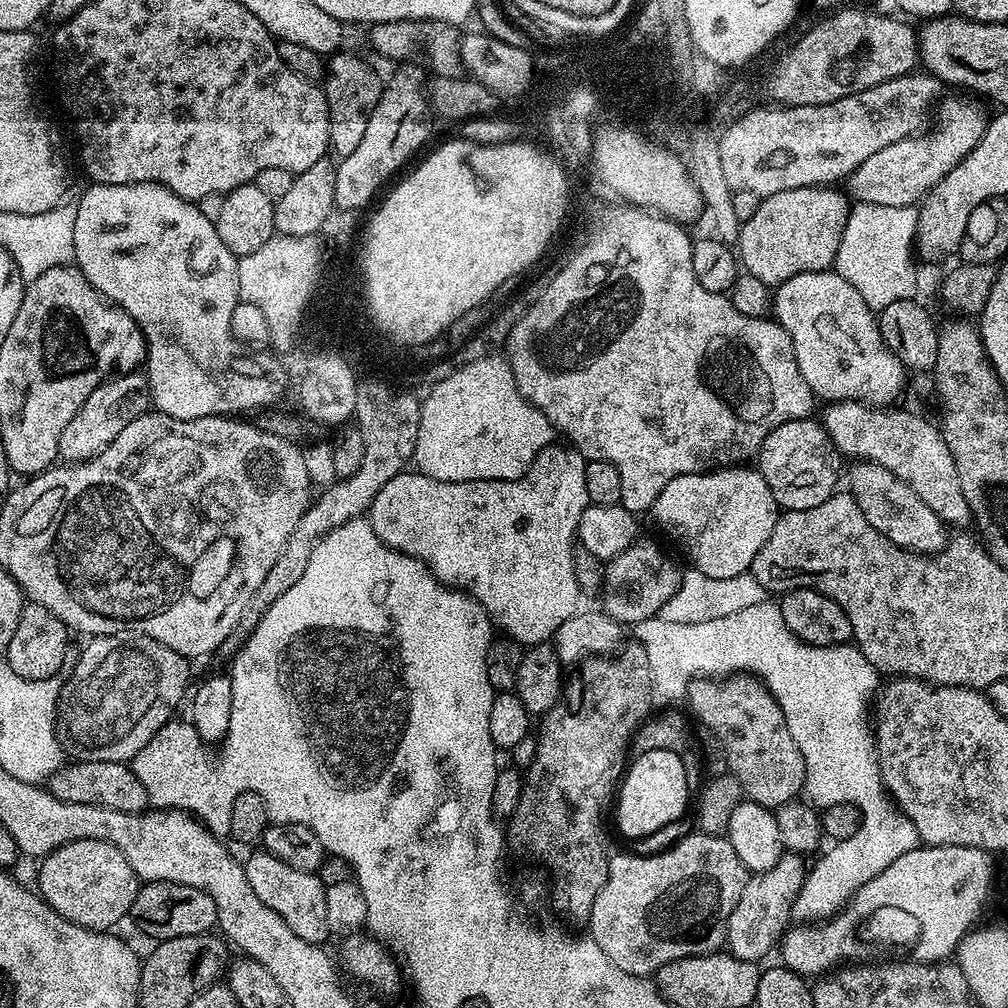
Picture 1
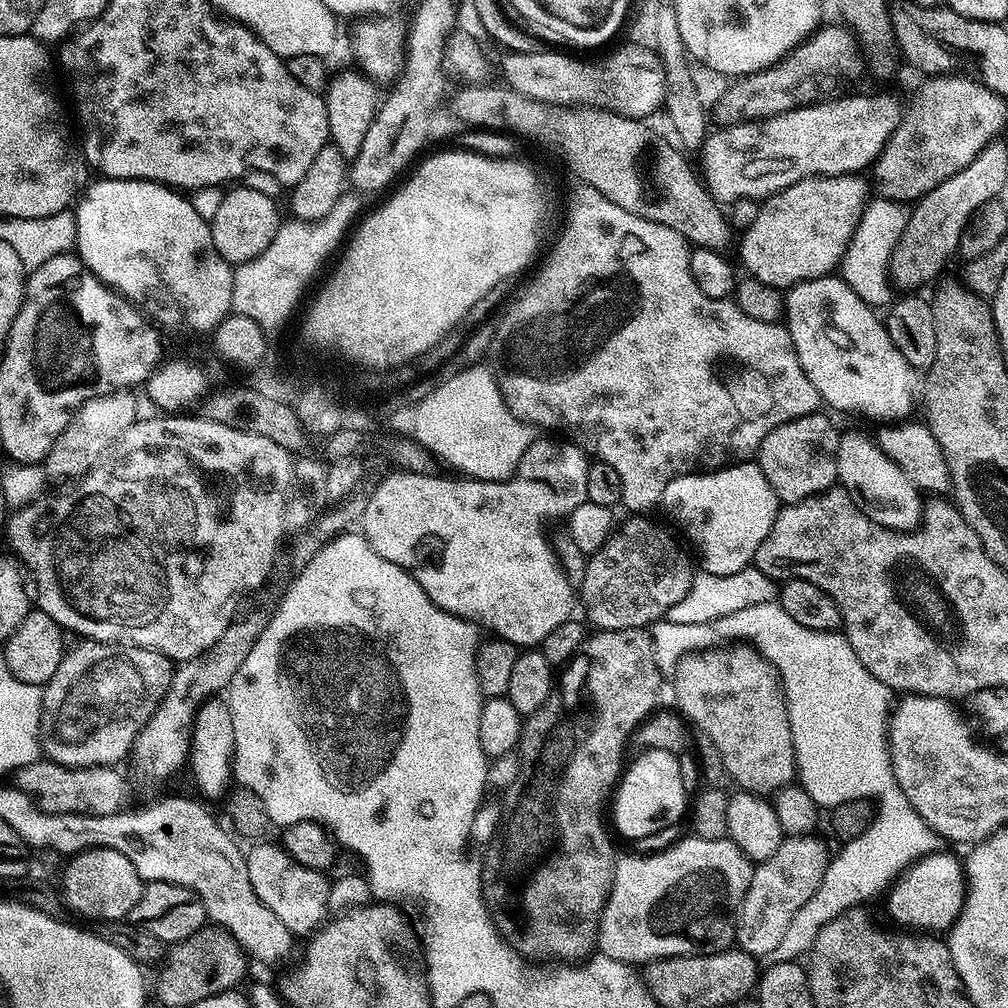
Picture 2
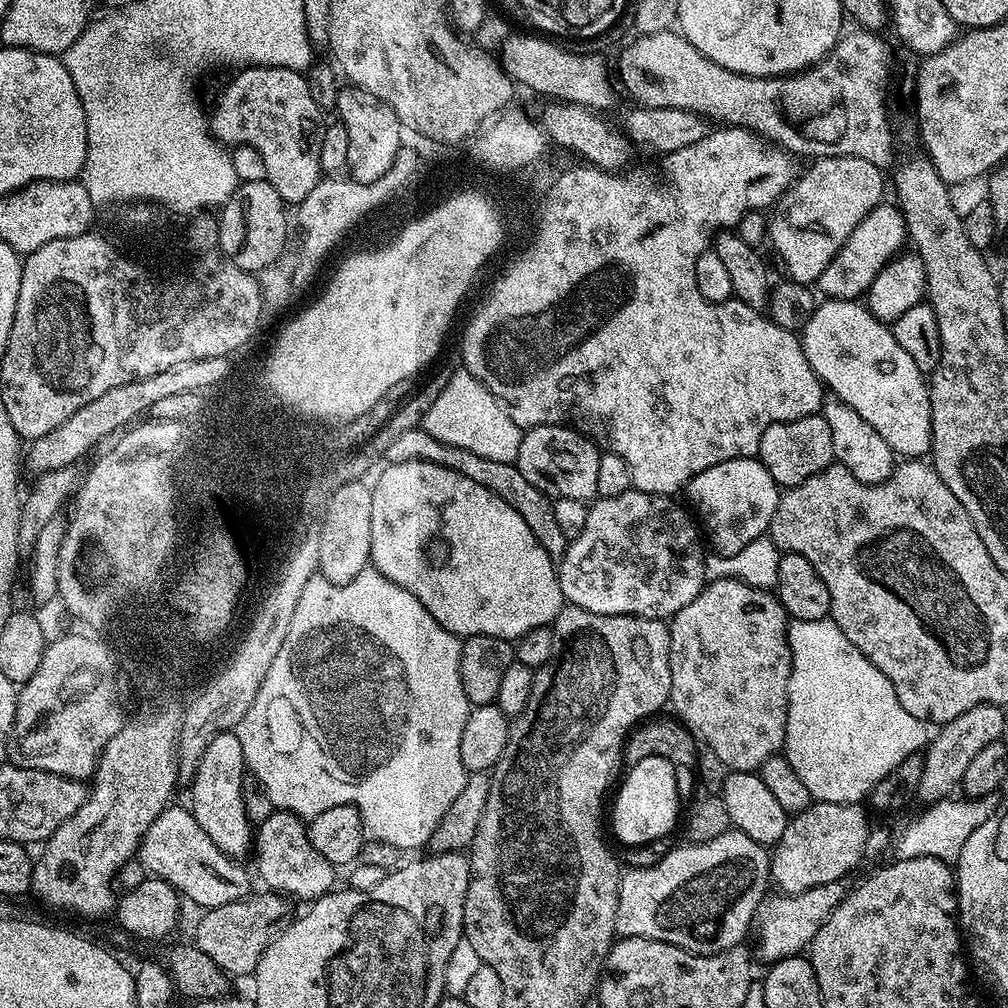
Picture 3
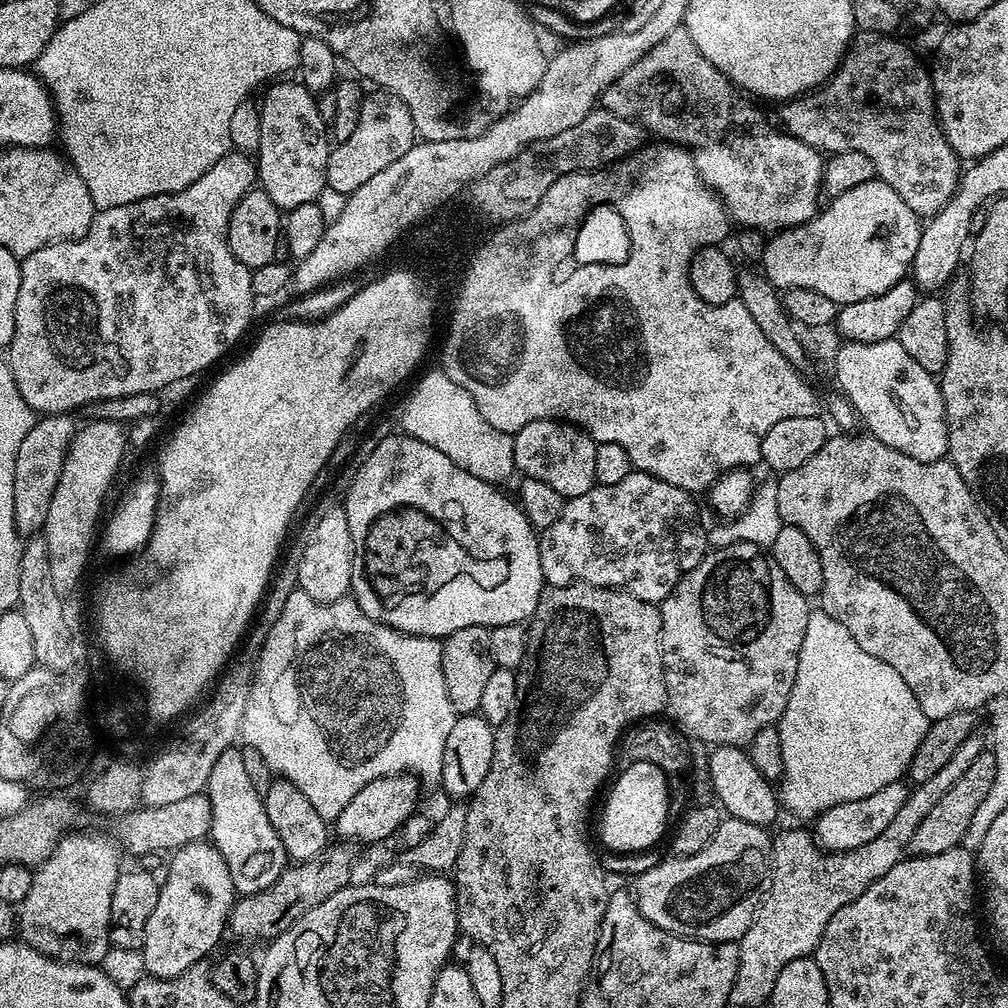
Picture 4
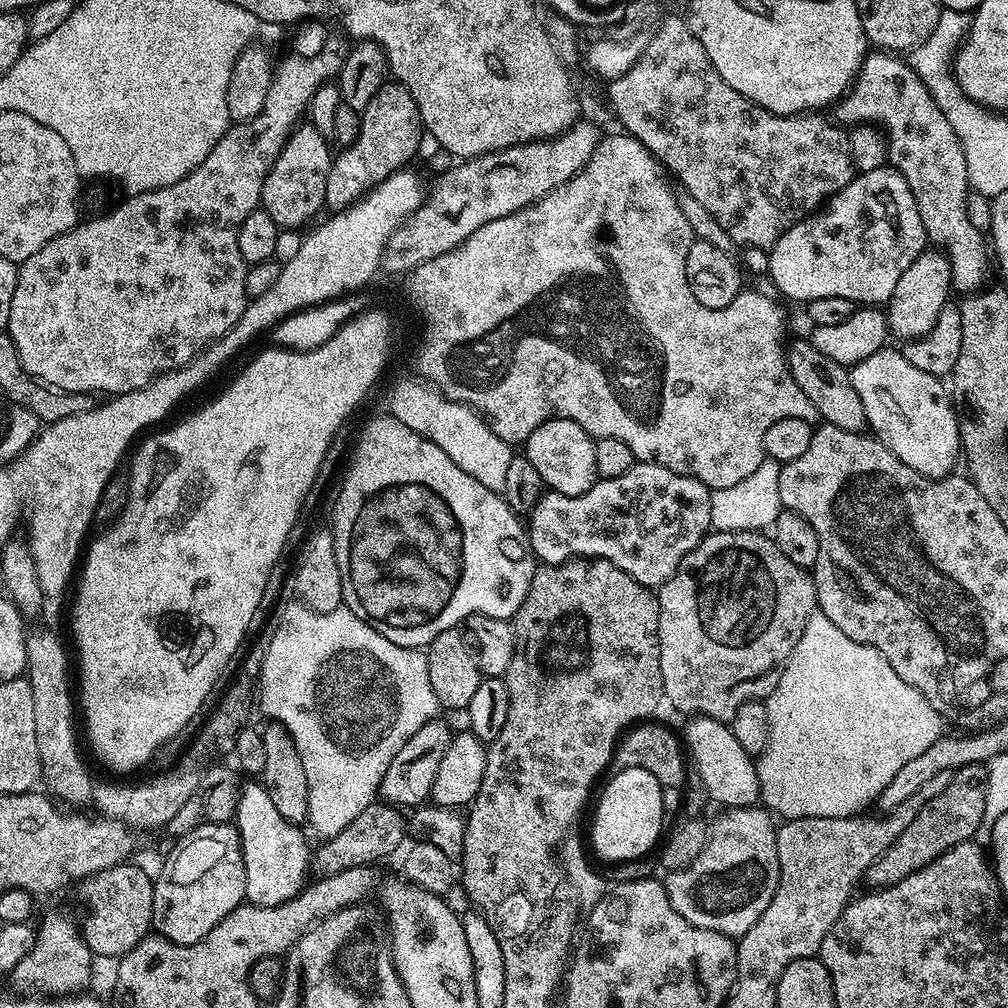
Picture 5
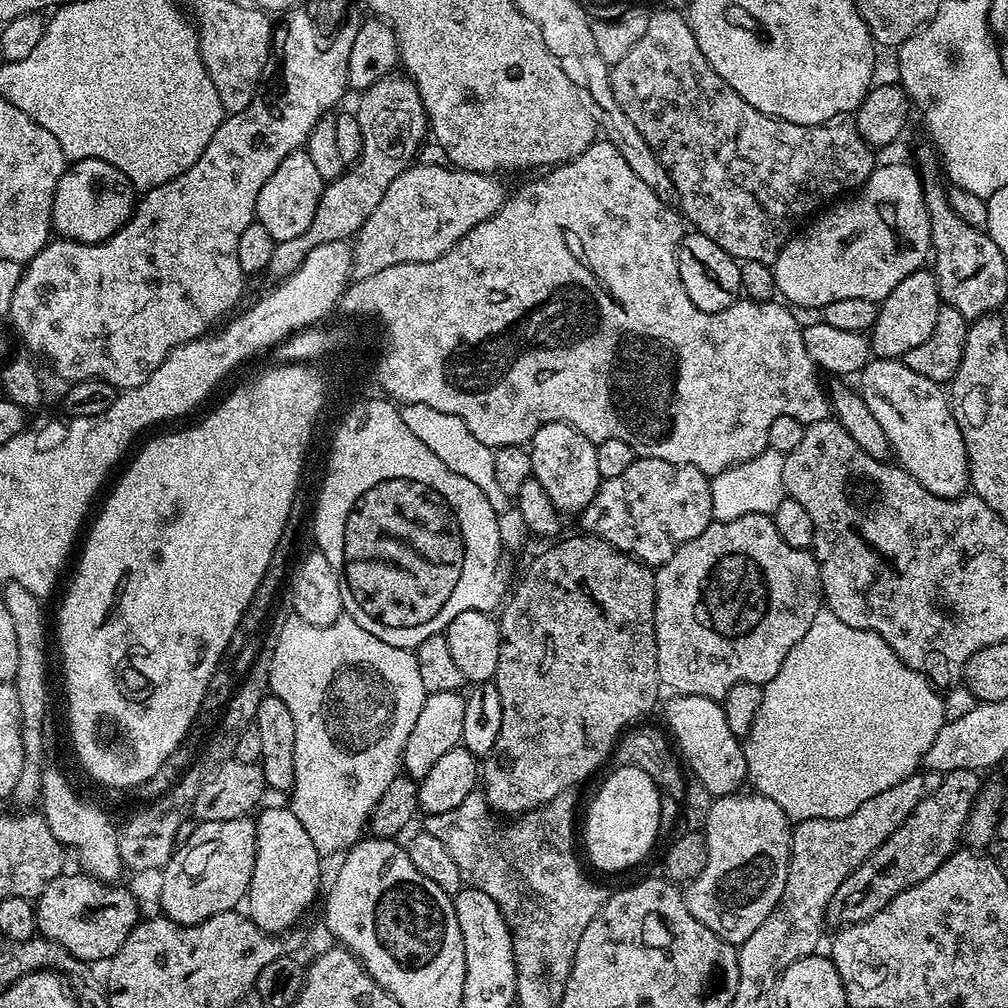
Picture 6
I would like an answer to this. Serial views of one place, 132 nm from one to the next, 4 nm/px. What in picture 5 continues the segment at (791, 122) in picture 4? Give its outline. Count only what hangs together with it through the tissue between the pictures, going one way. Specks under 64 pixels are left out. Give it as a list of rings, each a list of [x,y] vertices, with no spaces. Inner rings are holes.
[[[887,50],[869,51],[848,91],[835,101],[835,108],[834,120],[837,125],[875,126],[882,133],[888,145],[887,163],[900,172],[902,178],[906,178],[906,186],[910,186],[914,194],[925,234],[933,245],[948,253],[953,289],[960,294],[971,294],[982,288],[986,282],[984,275],[988,272],[988,260],[990,264],[990,248],[985,233],[974,230],[970,218],[966,218],[966,198],[970,195],[966,154],[958,142],[958,134],[954,134],[954,126],[946,122],[946,114],[938,110],[930,90],[926,90],[911,63]]]

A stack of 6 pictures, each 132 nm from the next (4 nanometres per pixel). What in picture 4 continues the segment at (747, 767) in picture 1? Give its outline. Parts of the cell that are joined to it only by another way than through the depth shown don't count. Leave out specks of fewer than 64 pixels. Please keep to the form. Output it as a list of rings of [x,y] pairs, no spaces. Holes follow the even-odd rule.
[[[738,542],[705,552],[702,562],[684,574],[669,596],[658,604],[668,695],[666,708],[669,713],[672,711],[671,719],[689,737],[696,736],[692,738],[709,746],[729,744],[744,748],[758,730],[773,727],[786,710],[798,674],[798,654],[802,650],[802,638],[806,638],[810,611],[808,604],[809,597],[794,590],[790,578],[782,574],[761,545]]]

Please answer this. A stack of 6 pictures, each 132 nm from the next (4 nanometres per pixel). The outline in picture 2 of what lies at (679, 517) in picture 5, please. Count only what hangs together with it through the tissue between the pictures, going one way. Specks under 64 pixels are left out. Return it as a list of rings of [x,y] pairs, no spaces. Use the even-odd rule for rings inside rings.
[[[632,514],[624,525],[617,527],[604,547],[588,556],[588,566],[580,585],[582,602],[593,627],[601,631],[649,627],[663,619],[671,606],[676,605],[692,589],[696,570],[694,560],[680,549],[680,544],[660,524],[647,520],[647,515]]]

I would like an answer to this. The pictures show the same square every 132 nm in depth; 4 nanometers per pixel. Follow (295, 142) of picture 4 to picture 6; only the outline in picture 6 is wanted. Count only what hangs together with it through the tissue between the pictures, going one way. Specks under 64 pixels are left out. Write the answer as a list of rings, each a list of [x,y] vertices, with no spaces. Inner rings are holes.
[[[308,151],[286,154],[278,170],[266,178],[266,186],[258,190],[255,223],[266,226],[270,238],[274,238],[276,243],[287,245],[298,238],[298,234],[306,234],[306,230],[310,230],[310,222],[314,222],[314,210],[318,210],[318,198],[324,192],[325,183]]]

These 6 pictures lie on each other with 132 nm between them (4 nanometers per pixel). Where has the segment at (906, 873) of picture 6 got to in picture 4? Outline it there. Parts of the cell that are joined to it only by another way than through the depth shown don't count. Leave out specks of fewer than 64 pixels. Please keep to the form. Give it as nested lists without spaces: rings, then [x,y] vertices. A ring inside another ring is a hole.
[[[986,750],[974,758],[970,770],[946,790],[946,795],[930,809],[930,814],[922,818],[918,830],[914,830],[914,838],[910,838],[907,851],[914,856],[929,856],[930,854],[942,854],[951,848],[959,848],[963,845],[966,830],[970,830],[970,822],[974,819],[974,813],[979,804],[990,794],[990,785],[994,783],[994,774],[998,765],[994,763],[994,754]]]

